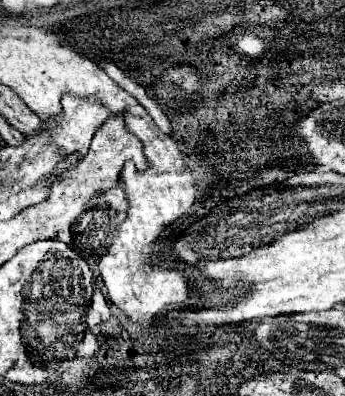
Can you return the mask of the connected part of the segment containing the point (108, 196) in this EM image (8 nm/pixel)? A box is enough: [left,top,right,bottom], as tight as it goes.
[96,187,126,211]

